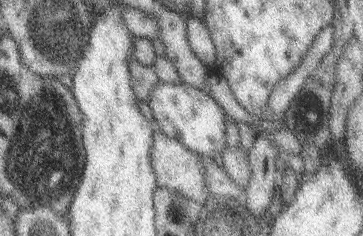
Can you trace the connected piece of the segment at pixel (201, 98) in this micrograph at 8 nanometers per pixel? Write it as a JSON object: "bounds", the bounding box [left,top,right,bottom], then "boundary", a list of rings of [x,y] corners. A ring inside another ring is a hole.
{"bounds":[146,83,224,156],"boundary":[[[158,83],[150,89],[146,103],[152,112],[152,120],[158,125],[158,132],[175,139],[188,151],[200,156],[214,155],[224,149],[224,113],[211,96],[193,87],[178,83]]]}

